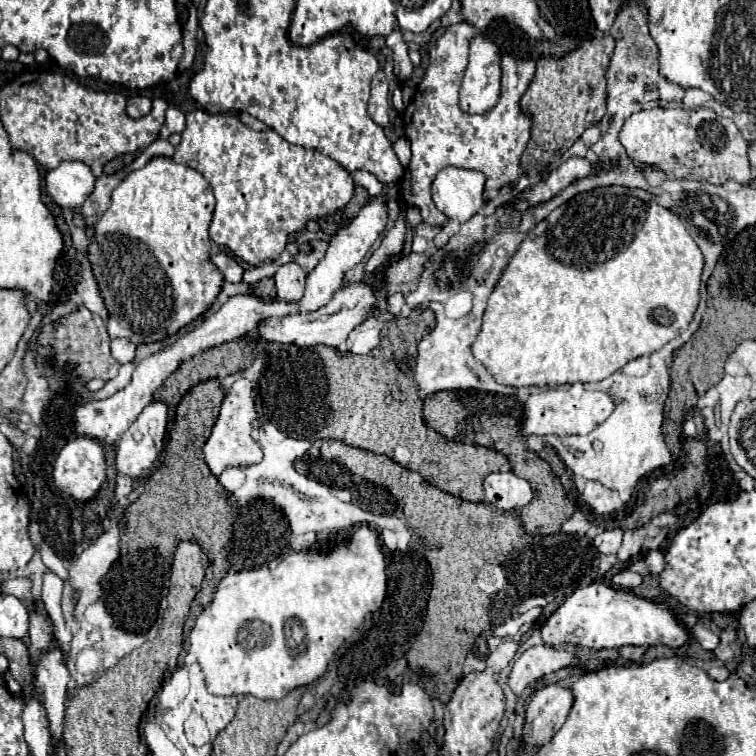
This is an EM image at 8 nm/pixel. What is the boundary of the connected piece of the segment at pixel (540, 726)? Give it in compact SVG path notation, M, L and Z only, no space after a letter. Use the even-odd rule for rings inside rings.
M546 685L536 691L528 709L522 737L526 745L544 745L564 725L568 711L574 703L572 691L562 685Z

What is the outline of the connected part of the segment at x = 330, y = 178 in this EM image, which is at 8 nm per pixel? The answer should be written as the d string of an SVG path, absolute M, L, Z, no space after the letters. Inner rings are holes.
M204 109L186 113L186 129L182 131L182 141L176 147L172 159L176 163L198 169L210 181L216 199L210 224L210 239L218 245L228 247L234 257L252 267L276 259L284 251L290 233L300 231L310 219L320 219L342 209L354 193L354 181L350 173L328 155L322 155L316 149L292 145L272 129L254 131L244 125L238 115L232 113L214 115Z

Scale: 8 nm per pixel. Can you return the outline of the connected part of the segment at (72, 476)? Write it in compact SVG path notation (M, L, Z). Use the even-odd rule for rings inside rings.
M74 437L74 439L70 439L62 447L62 451L60 451L60 455L58 455L56 463L54 463L52 477L54 477L54 485L64 495L74 497L78 503L92 499L96 495L96 491L100 489L100 485L106 481L106 461L104 461L102 445L96 439L90 439L90 437Z

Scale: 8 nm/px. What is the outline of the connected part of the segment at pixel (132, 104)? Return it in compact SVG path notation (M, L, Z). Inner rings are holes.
M144 95L130 97L130 99L128 99L128 105L126 105L126 113L128 113L130 117L134 117L134 119L148 115L150 109L152 109L152 99L150 99L150 97L144 97Z

